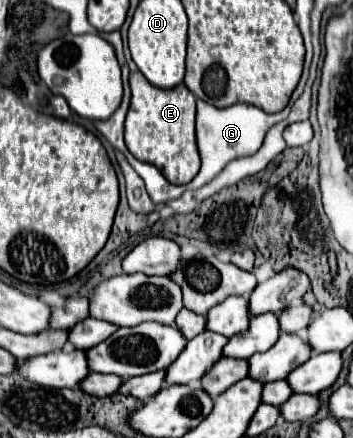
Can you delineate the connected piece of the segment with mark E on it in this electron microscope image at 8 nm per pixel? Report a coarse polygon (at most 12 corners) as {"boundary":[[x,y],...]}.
{"boundary":[[130,74],[126,146],[188,184],[200,170],[196,98]]}

